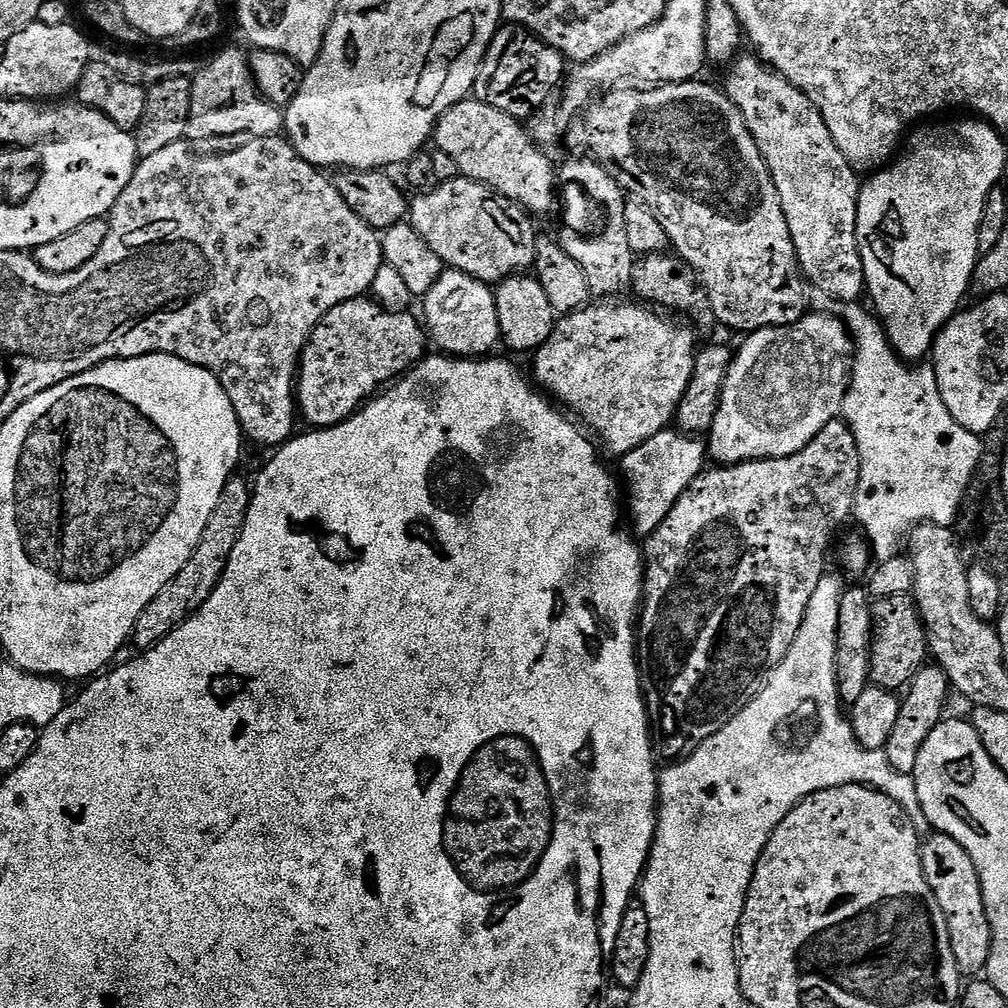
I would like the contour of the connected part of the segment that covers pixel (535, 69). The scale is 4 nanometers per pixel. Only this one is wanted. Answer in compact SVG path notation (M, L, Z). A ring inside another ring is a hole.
M518 24L501 26L497 28L496 36L490 42L480 64L474 89L475 99L481 100L486 106L494 106L494 110L502 110L502 114L510 118L521 122L527 121L553 99L552 91L559 86L560 79L564 76L564 67L566 67L564 55L551 48L549 44L545 44L543 40L537 40L533 32L521 28Z

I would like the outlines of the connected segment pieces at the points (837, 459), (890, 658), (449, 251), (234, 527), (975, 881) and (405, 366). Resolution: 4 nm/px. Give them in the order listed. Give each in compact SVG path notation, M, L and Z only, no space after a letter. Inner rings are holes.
M840 418L831 420L830 423L814 437L812 442L798 454L787 456L786 458L774 458L773 460L748 460L744 464L716 466L713 467L713 469L713 472L708 470L701 474L701 476L684 491L682 498L678 498L674 510L670 510L670 514L666 514L666 522L662 522L662 526L658 526L658 530L654 530L651 536L647 537L646 543L642 548L642 555L644 557L644 591L642 593L642 603L638 613L635 658L640 670L640 690L644 693L644 707L648 710L648 727L652 738L652 746L655 755L657 757L665 756L665 761L668 762L676 762L688 756L695 748L702 746L702 742L706 742L706 738L718 734L718 730L722 730L722 726L726 726L726 722L733 720L733 718L760 693L761 688L764 686L764 681L768 678L769 672L772 672L784 661L786 654L790 650L790 646L794 642L794 638L798 634L798 630L802 626L802 618L806 614L806 606L810 606L810 598L813 596L814 590L818 590L818 582L826 575L824 563L828 560L828 547L831 546L832 539L836 536L836 531L838 531L847 520L850 520L850 517L853 515L856 507L856 491L858 490L858 482L860 481L860 460L858 450L855 446L854 434L849 430L843 419Z
M911 595L876 600L872 606L871 683L883 690L903 689L929 659L927 634ZM926 659L926 660L924 660Z
M461 176L443 181L432 192L415 195L409 203L409 225L439 256L443 265L489 286L499 284L510 275L525 273L535 265L538 232L535 232L530 220L531 217L512 200L493 192L485 184Z
M240 474L233 475L226 482L226 486L222 490L222 498L218 498L218 506L214 506L214 514L210 514L210 522L206 522L206 530L202 530L202 538L198 542L194 554L190 554L190 562L186 562L186 566L182 566L182 570L178 570L175 578L166 582L166 586L162 586L162 590L158 590L158 598L154 598L154 602L150 602L150 606L146 606L146 610L142 610L142 614L138 614L138 622L130 637L131 643L137 644L137 649L147 650L165 640L179 624L184 624L204 605L206 598L210 598L210 594L214 594L214 590L226 570L226 562L230 562L230 554L234 550L234 546L238 546L238 538L242 534L242 526L246 522L246 514L250 510L252 490L253 485L249 481L247 484Z
M943 834L927 837L920 849L920 857L926 882L930 882L930 890L934 890L934 898L938 898L938 906L942 906L942 914L950 930L950 950L954 950L954 962L958 966L961 977L979 977L988 967L992 931L990 922L986 918L986 906L982 902L982 886L978 878L978 870L974 870L974 862L970 862L970 854L966 854L966 850L962 850L962 846L954 842L954 838Z
M362 295L334 306L318 322L300 356L296 378L295 398L303 423L316 430L333 428L424 359L430 340L425 325L410 313L382 308Z

